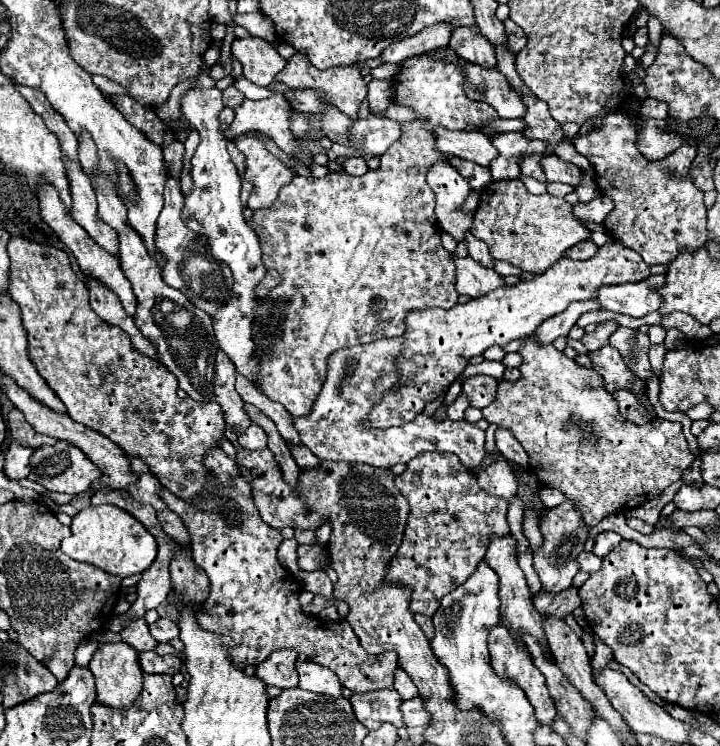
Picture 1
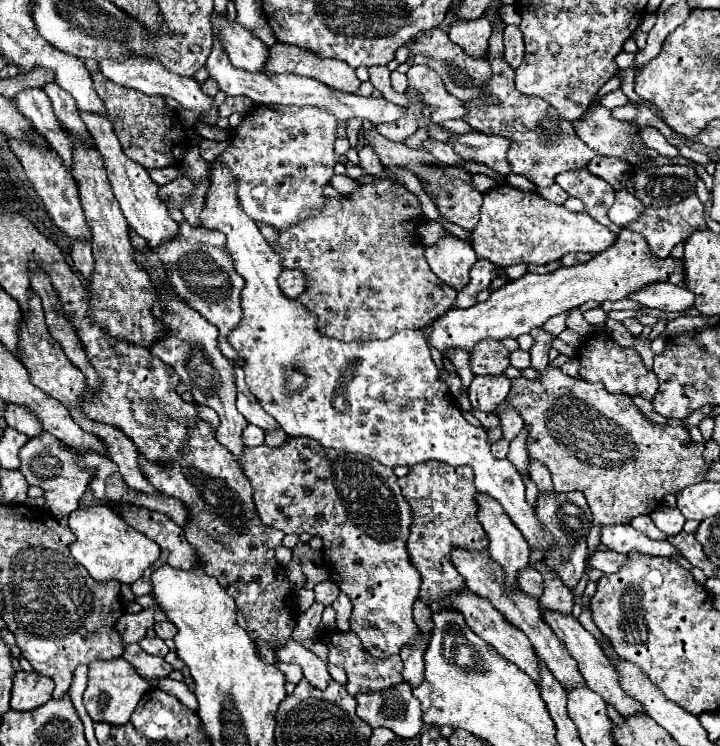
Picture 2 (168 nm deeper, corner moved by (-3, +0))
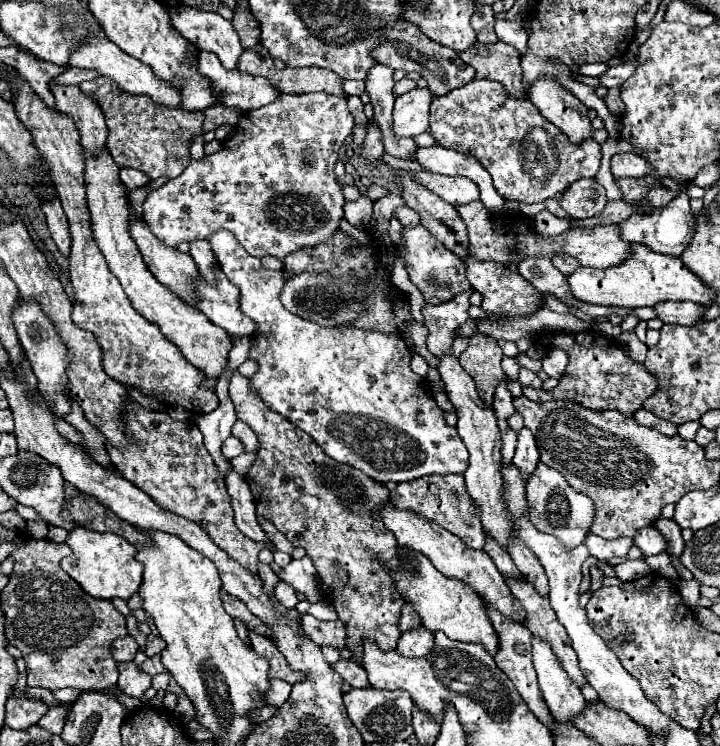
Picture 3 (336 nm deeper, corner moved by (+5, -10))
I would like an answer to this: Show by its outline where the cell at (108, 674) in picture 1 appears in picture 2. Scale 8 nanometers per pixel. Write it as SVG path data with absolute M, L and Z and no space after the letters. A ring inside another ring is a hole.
M124 658L96 660L96 662L90 662L88 686L84 690L84 706L92 720L110 722L110 724L126 724L146 690L150 690L150 684Z

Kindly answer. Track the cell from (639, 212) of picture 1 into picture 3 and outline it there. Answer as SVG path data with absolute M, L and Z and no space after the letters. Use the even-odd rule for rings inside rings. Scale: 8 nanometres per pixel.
M538 76L532 82L532 104L538 112L558 126L572 142L582 142L592 136L588 108L550 76Z

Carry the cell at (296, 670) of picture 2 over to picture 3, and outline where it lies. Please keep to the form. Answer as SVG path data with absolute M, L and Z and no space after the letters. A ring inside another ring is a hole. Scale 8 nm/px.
M270 678L270 690L264 694L264 700L268 706L282 706L284 700L288 700L292 686L284 684L282 680Z

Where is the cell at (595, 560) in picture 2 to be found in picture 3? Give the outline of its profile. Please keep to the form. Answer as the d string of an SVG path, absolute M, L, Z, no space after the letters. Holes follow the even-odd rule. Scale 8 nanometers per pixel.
M644 558L624 560L624 562L616 564L614 570L616 570L616 576L618 576L620 580L624 580L624 582L626 582L626 580L636 580L636 578L642 578L642 576L648 576L648 574L652 572Z

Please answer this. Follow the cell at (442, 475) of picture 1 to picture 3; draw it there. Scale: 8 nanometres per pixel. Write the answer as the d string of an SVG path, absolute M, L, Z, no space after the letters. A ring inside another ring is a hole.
M432 474L432 476L424 476L420 480L410 480L410 482L398 484L398 488L394 492L390 492L390 496L394 496L392 504L396 504L396 508L412 510L412 512L424 516L426 520L440 524L448 532L460 536L464 540L464 544L468 544L468 548L476 548L476 550L484 548L486 536L484 536L484 530L480 528L480 508L468 496L462 474L444 474L444 476Z

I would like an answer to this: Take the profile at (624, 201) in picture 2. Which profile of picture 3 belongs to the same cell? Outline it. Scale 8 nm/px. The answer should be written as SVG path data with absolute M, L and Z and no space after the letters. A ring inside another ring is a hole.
M678 194L674 200L670 200L668 206L656 208L654 214L650 216L630 216L628 220L624 220L620 224L622 228L622 236L628 242L638 242L638 244L646 244L652 250L660 252L660 254L670 254L670 256L680 256L684 252L684 248L692 242L692 236L696 232L696 220L694 214L690 210L690 198L688 194Z

